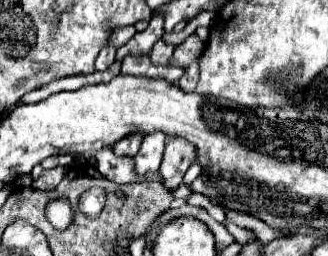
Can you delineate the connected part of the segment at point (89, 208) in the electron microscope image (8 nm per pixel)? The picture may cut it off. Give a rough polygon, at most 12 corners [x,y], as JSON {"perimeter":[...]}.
{"perimeter":[[93,187],[79,200],[79,210],[97,218],[104,208],[106,195]]}

